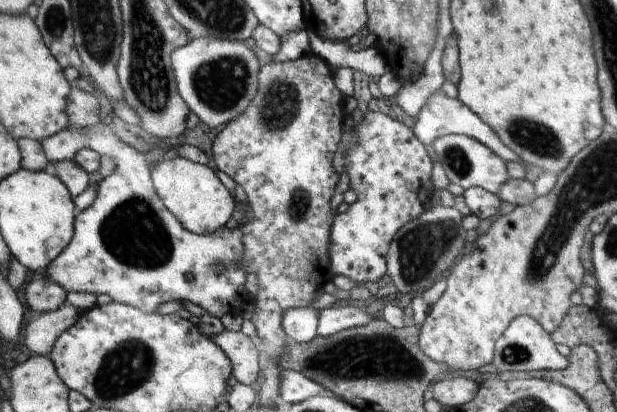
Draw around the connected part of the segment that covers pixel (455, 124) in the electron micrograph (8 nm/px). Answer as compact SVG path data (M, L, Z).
M445 93L443 94L431 94L429 100L425 102L425 106L421 108L421 112L416 116L417 121L415 122L414 128L412 128L415 138L423 144L424 147L433 144L439 136L445 136L446 134L460 134L474 138L477 142L482 142L485 146L491 149L499 158L504 161L522 163L522 160L505 146L504 142L499 140L497 134L493 132L490 126L487 126L481 118L477 116L472 110L469 110L465 104L461 104L459 99L448 97Z

